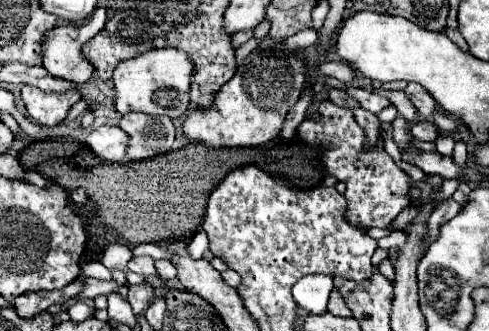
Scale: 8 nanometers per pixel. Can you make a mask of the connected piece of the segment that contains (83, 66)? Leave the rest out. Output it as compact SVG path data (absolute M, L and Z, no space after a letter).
M62 24L46 32L46 42L42 42L42 66L56 78L84 84L90 80L94 66L84 58L82 44L94 36L88 26Z

